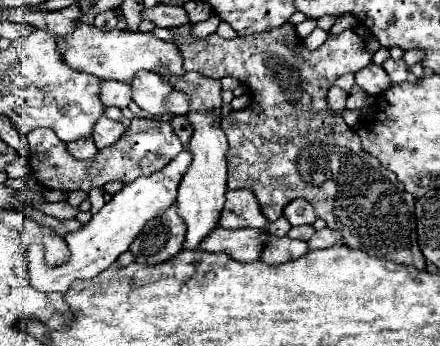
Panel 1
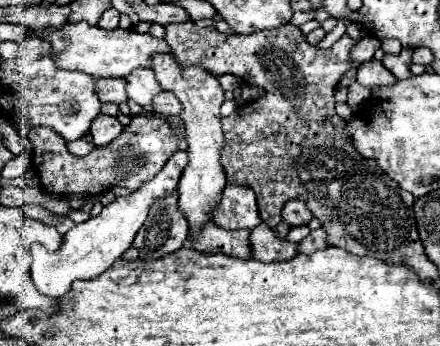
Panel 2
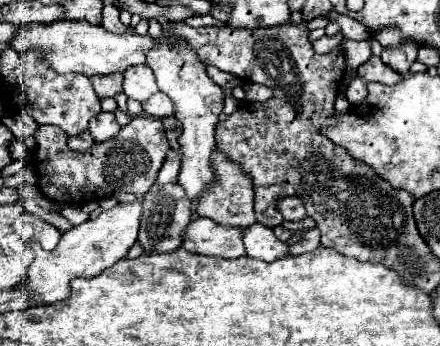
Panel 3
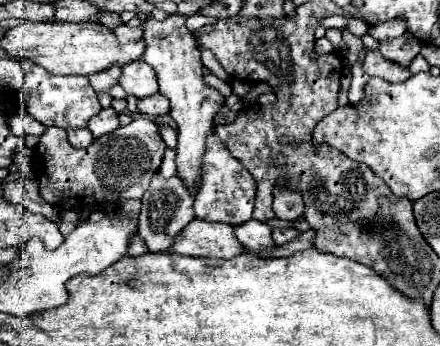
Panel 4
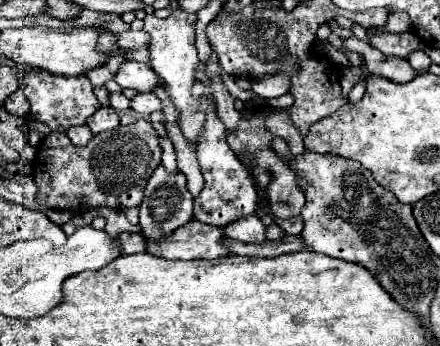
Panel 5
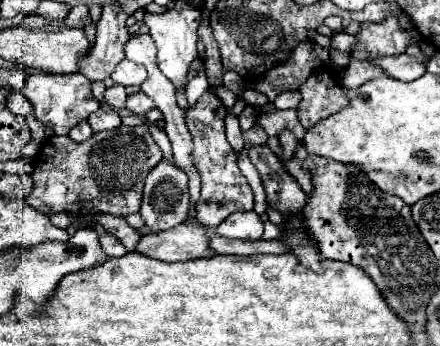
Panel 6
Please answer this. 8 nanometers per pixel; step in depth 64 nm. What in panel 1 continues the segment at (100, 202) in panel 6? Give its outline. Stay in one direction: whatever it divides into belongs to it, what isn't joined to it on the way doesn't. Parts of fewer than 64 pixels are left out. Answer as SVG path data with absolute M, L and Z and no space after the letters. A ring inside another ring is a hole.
M136 116L130 122L130 128L124 130L124 136L112 144L112 148L104 148L92 160L76 160L68 154L66 144L58 140L58 136L48 128L34 128L28 134L30 142L30 168L34 178L48 190L84 190L90 192L92 188L102 188L104 184L116 180L130 184L140 176L150 176L156 170L162 170L178 152L182 152L182 144L174 134L168 120L160 118L144 118Z

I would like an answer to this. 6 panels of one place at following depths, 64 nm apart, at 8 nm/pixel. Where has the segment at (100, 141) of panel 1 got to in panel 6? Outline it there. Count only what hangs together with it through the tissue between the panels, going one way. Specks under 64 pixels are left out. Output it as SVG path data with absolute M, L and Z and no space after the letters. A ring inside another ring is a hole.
M102 104L100 110L96 110L96 112L90 116L90 126L92 126L94 132L118 128L120 124L122 124L122 122L120 122L118 112L112 110L112 106L108 106L108 104Z

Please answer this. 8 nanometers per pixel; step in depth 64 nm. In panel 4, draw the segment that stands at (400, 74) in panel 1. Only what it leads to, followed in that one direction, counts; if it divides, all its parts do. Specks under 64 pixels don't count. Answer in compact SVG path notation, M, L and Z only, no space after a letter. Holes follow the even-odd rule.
M402 34L400 38L388 38L378 42L378 50L382 52L382 56L402 66L408 66L412 58L420 52L420 48L420 40L416 40L416 36L412 34Z

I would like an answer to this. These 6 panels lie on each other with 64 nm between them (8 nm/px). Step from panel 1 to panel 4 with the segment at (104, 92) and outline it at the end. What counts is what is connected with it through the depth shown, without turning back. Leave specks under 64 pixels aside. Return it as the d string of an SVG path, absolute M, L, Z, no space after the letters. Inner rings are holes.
M112 66L112 68L108 68L108 72L96 72L96 74L88 76L88 80L96 92L108 92L108 88L118 82L118 76L120 76L120 68Z

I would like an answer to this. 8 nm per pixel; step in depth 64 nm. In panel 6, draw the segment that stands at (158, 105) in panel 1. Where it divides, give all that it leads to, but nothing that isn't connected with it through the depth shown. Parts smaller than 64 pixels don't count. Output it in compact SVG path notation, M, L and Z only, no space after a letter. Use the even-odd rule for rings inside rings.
M126 58L116 66L116 72L112 72L112 80L124 86L140 86L146 80L146 76L148 74L142 64L130 62Z

